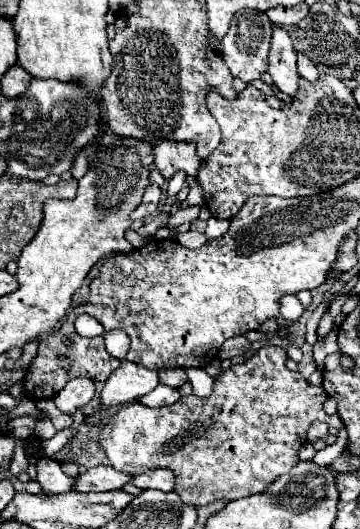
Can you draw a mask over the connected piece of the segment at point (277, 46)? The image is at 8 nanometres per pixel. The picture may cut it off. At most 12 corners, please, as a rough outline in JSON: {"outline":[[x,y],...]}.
{"outline":[[274,26],[268,74],[280,92],[298,90],[290,36]]}

